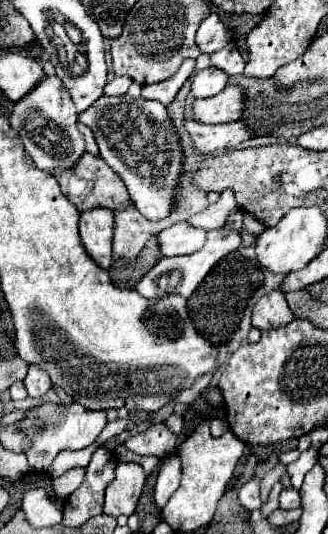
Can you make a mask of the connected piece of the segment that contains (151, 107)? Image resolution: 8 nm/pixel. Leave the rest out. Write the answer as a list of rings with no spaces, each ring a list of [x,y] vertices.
[[[103,95],[97,99],[97,103],[79,113],[77,119],[95,133],[99,155],[111,169],[115,169],[115,173],[119,173],[141,215],[145,215],[149,221],[169,217],[175,205],[175,189],[183,171],[183,147],[167,107],[159,101],[147,101],[143,97],[133,99],[129,95]]]

